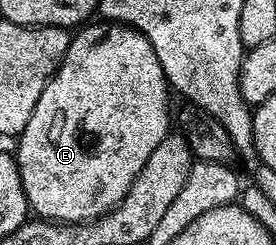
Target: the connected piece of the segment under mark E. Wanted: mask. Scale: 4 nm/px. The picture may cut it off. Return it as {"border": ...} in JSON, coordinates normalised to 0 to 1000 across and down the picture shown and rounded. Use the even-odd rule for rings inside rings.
{"border":[[[315,94],[279,135],[286,147],[257,159],[225,265],[159,351],[101,514],[58,571],[72,743],[87,743],[112,869],[141,898],[203,914],[312,918],[413,861],[478,743],[493,743],[507,694],[522,694],[551,612],[580,596],[623,522],[623,376],[551,171],[460,98],[341,94]]]}

